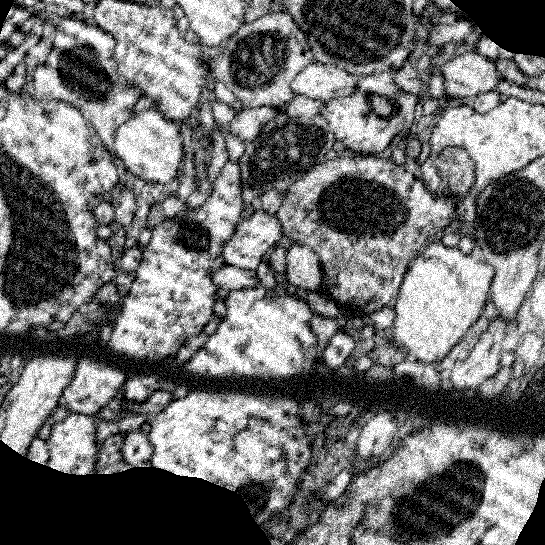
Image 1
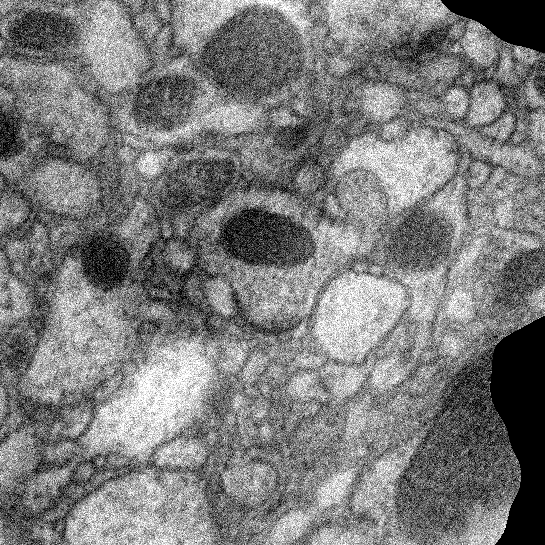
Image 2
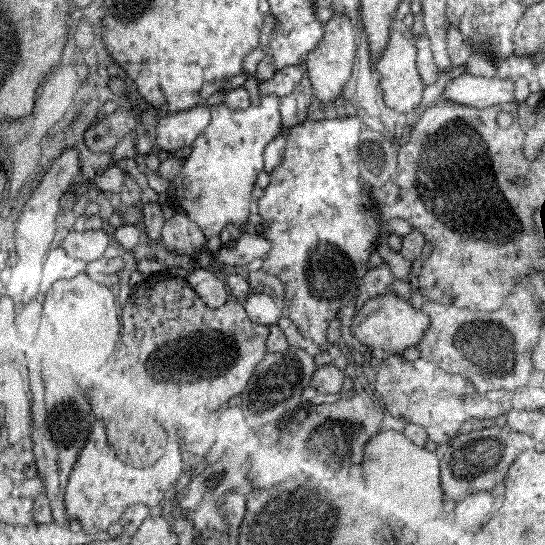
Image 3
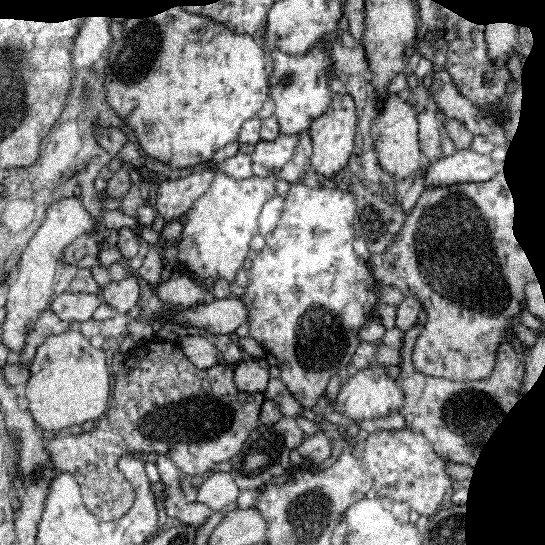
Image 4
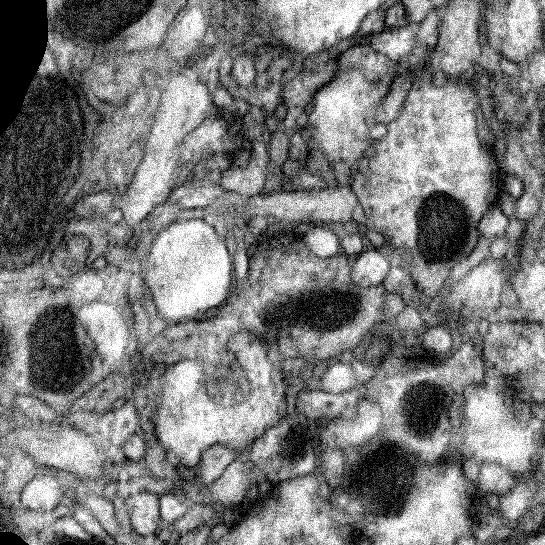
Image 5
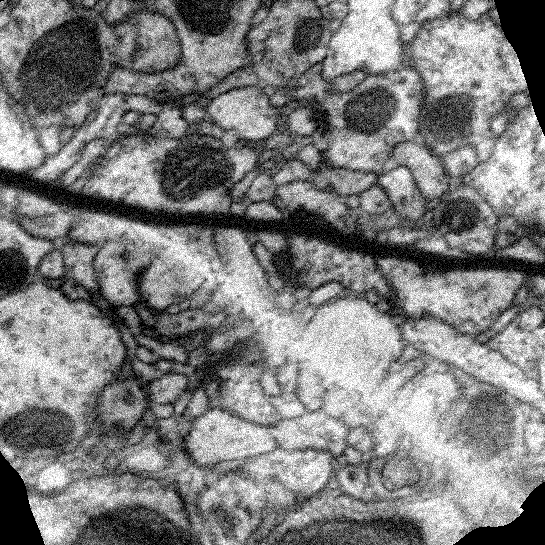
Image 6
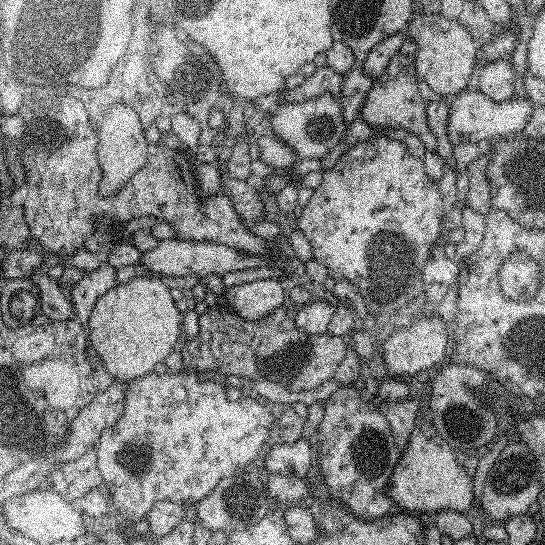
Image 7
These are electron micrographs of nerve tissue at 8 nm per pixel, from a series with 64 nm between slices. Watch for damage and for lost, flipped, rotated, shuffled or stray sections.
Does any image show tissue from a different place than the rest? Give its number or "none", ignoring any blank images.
none

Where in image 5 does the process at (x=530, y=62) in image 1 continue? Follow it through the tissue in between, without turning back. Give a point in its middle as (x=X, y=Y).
(x=195, y=541)

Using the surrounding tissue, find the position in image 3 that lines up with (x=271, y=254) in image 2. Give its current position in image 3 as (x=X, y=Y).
(x=181, y=345)

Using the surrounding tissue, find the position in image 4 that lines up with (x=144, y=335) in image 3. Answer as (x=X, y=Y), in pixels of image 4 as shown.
(x=135, y=394)

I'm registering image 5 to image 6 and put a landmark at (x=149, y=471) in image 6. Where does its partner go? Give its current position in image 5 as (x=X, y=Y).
(x=180, y=23)

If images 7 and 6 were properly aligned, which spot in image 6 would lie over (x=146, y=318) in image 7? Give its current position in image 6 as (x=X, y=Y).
(x=339, y=338)

